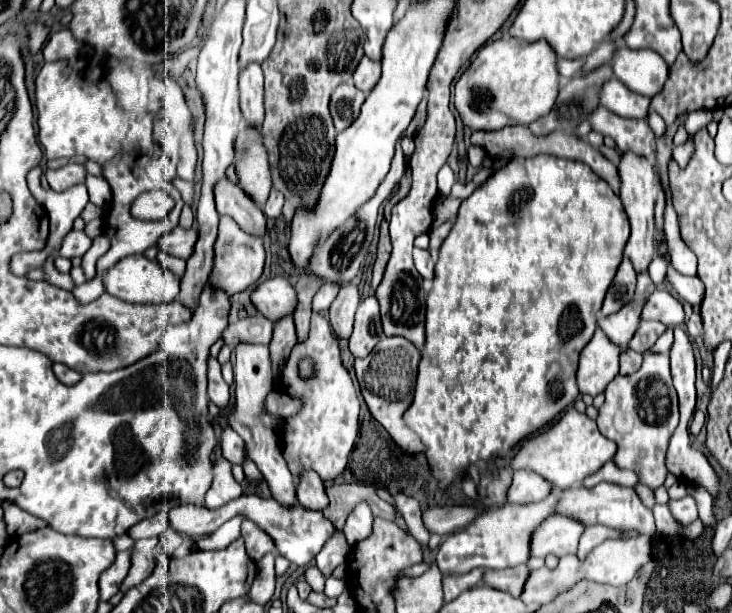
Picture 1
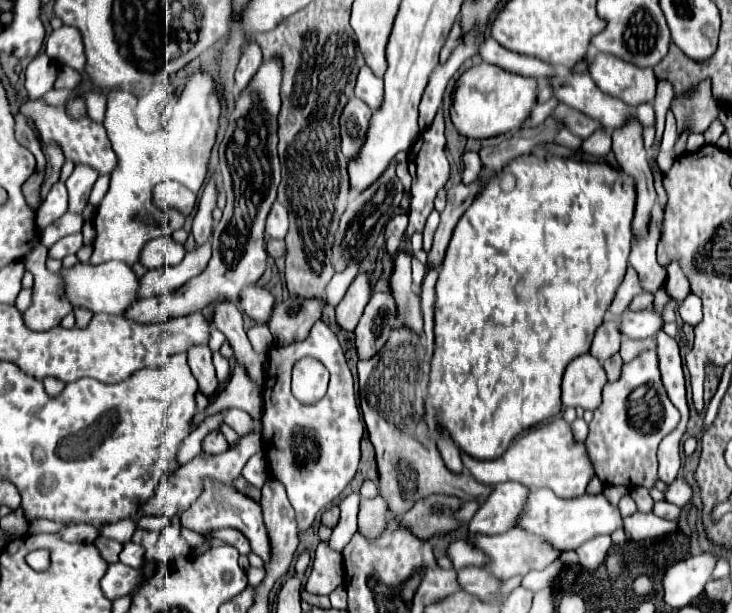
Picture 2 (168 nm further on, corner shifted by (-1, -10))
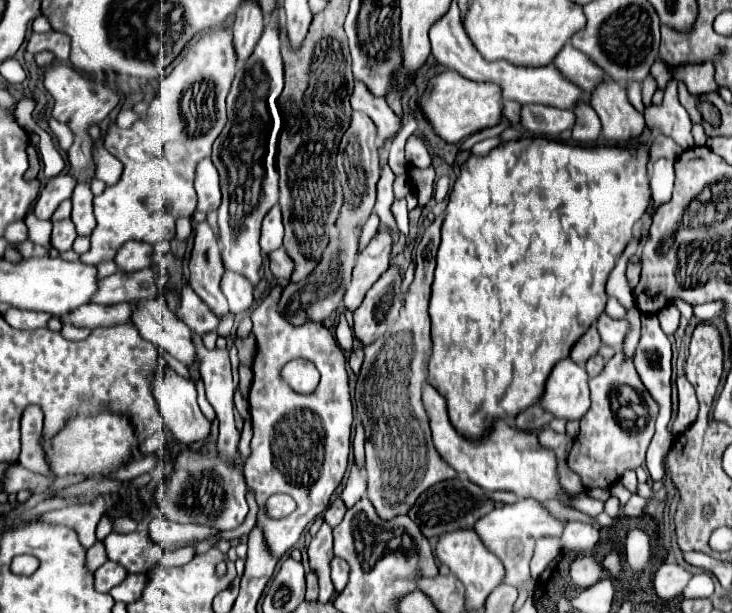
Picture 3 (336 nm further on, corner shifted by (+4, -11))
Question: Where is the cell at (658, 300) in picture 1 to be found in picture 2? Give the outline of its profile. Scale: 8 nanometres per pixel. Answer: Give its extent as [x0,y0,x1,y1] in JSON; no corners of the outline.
[620,307,664,339]

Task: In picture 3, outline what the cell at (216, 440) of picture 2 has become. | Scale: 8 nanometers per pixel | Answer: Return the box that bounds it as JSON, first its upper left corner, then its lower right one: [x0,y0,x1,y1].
[151,360,211,444]

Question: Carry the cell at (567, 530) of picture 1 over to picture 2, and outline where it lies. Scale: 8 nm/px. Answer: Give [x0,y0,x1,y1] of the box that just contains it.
[468,529,562,581]

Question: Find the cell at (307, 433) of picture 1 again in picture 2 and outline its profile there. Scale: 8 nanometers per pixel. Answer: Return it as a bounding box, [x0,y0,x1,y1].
[262,321,364,531]

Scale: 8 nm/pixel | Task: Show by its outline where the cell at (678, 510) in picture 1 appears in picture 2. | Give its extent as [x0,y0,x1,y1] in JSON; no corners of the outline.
[654,501,682,521]

